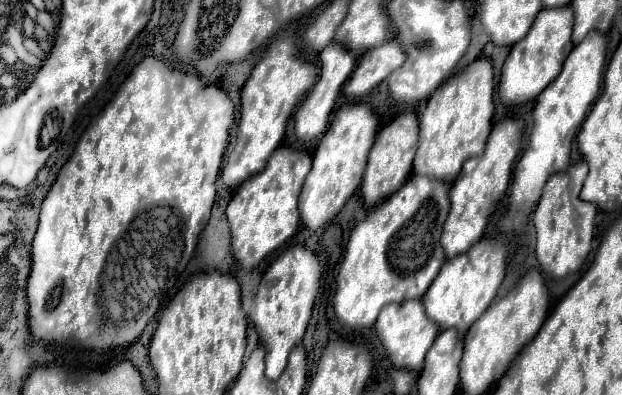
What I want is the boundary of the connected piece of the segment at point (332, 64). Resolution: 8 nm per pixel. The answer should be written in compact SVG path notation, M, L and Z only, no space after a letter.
M330 44L328 48L324 48L324 52L320 52L320 72L318 72L318 80L314 82L314 86L310 88L306 100L300 104L300 108L294 114L294 134L298 140L302 142L310 142L320 138L326 130L328 130L328 122L330 122L330 114L334 110L336 98L342 92L346 80L352 74L352 68L356 66L356 54L348 52L346 48L340 48L340 44Z

